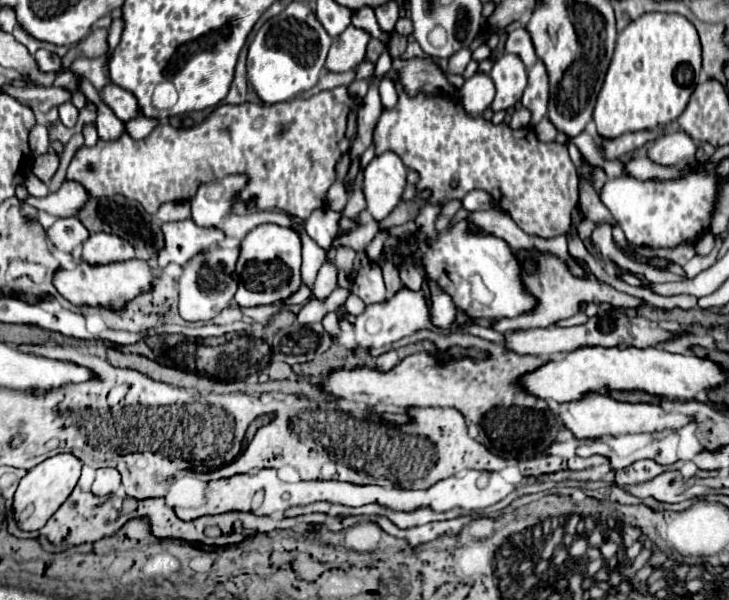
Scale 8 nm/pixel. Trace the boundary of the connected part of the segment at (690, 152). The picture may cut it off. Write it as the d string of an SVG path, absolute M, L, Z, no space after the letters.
M673 132L673 134L665 134L661 136L651 148L649 148L649 158L657 164L663 166L673 166L673 164L681 164L689 158L693 158L697 154L699 146L685 134L685 132Z

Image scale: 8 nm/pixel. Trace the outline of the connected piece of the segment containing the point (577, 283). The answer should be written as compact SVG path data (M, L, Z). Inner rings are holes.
M515 250L513 252L519 266L521 266L521 284L525 286L525 290L537 300L537 306L529 312L529 314L521 314L517 318L501 318L497 322L493 322L493 330L505 334L505 332L513 332L513 330L527 330L527 328L545 328L545 326L553 326L555 322L563 320L563 318L571 318L575 314L581 312L581 304L611 304L617 308L637 308L643 306L645 302L641 298L629 296L625 292L615 290L613 286L609 286L607 282L599 280L591 268L587 266L585 260L577 260L581 262L581 266L585 266L585 278L577 278L573 274L569 274L569 266L565 266L565 262L561 262L561 258L553 258L553 254L537 254L537 250ZM525 260L533 260L535 262L535 270L527 272L525 270Z

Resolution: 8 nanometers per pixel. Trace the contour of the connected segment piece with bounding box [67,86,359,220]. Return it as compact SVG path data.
M337 86L311 98L295 98L281 104L265 104L259 100L221 104L207 118L203 118L203 122L191 126L189 130L159 124L143 140L133 140L127 132L123 132L119 140L99 140L93 148L81 146L69 164L67 180L79 182L93 198L121 194L129 200L137 200L149 214L155 214L165 202L191 200L199 184L221 180L231 174L245 174L247 184L237 198L243 202L255 200L259 210L279 208L291 216L307 220L313 210L325 208L327 204L327 192L337 180L337 162L341 162L341 158L351 150L351 142L357 134L357 110L359 100L349 96L347 86Z

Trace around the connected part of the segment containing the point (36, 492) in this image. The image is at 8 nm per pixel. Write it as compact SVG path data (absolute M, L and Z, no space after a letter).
M57 454L35 468L31 468L19 482L19 488L15 492L15 502L13 502L13 512L17 526L21 530L39 530L47 524L47 520L57 512L57 508L69 498L73 488L77 486L77 480L81 476L81 460L75 458L73 454Z

